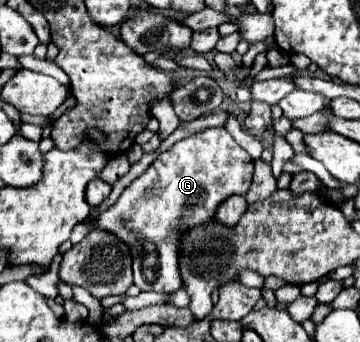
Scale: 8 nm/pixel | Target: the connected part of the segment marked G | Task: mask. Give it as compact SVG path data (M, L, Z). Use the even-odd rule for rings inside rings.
M206 128L202 132L196 132L184 140L178 140L170 150L162 152L150 166L148 170L136 178L112 204L108 210L100 212L92 222L80 222L70 240L72 244L78 244L90 230L100 228L106 230L118 238L130 248L132 254L132 268L134 268L134 284L142 292L176 292L180 290L182 276L178 268L178 258L180 258L180 240L182 232L188 232L190 228L210 224L210 220L216 214L218 204L222 204L226 198L240 194L244 196L252 184L252 158L250 154L236 144L236 140L230 136L226 128Z

